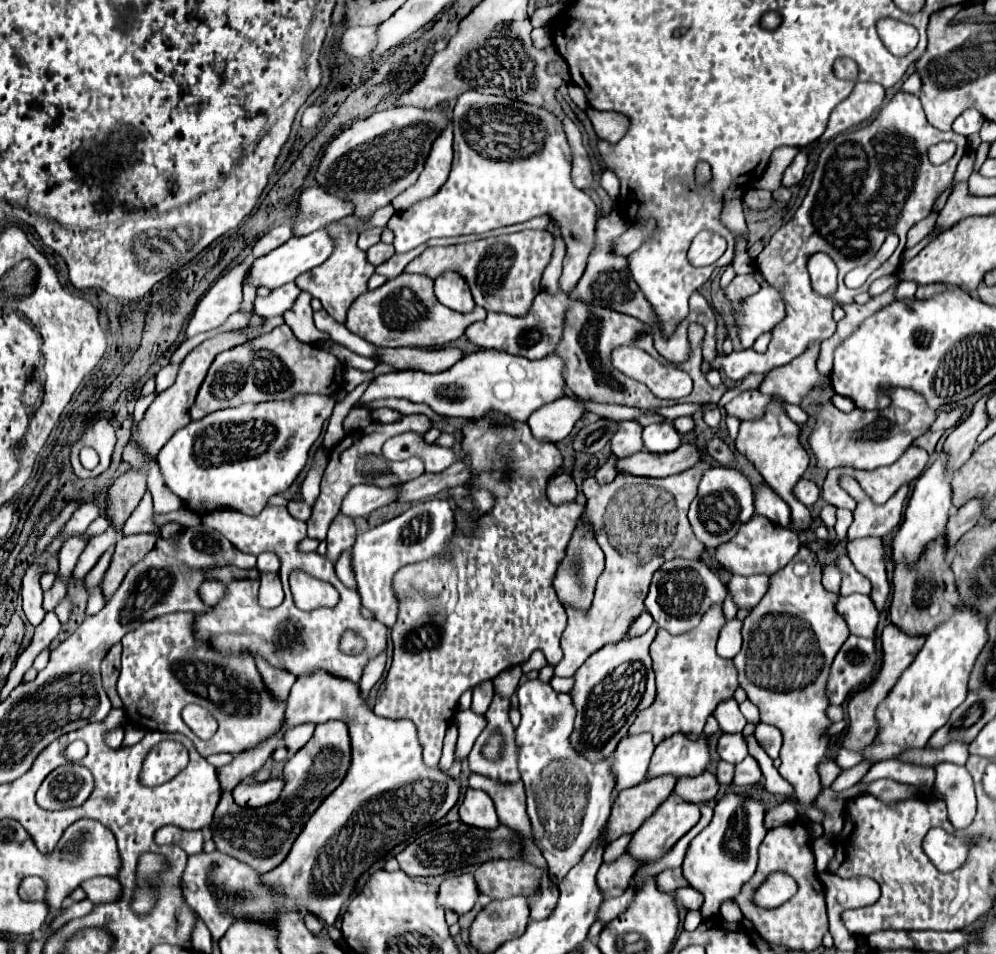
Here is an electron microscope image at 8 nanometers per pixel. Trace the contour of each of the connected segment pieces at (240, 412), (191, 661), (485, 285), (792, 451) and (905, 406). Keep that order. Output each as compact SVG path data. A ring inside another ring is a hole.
M296 395L292 401L270 401L258 405L242 405L238 409L224 409L204 419L190 421L186 427L176 431L172 439L160 449L158 465L164 477L164 485L178 495L190 509L206 505L214 509L238 509L246 515L256 517L272 495L284 493L300 475L306 465L308 451L320 437L324 421L332 415L334 399L324 395Z
M168 613L142 623L122 639L122 669L118 695L124 703L126 723L134 727L180 731L188 735L202 757L212 753L242 753L274 735L284 721L284 703L276 703L248 655L220 655L192 633L194 613ZM190 703L206 707L218 721L218 731L208 741L196 737L182 721L182 709Z
M520 231L512 235L486 237L474 243L454 247L428 247L422 255L410 261L404 273L420 273L436 279L444 271L454 271L470 285L474 303L492 313L524 317L532 299L540 291L540 279L552 259L554 237L548 231Z
M772 397L774 401L768 405L766 415L758 421L746 421L740 425L740 433L736 439L736 449L754 463L754 467L760 471L760 475L764 477L764 481L790 505L791 526L798 531L808 531L812 524L812 515L808 511L808 507L804 507L804 503L800 503L792 491L798 483L798 479L802 477L802 473L806 471L808 463L810 463L810 455L806 453L806 449L800 445L800 427L786 415L786 411L782 409L782 399L780 397Z
M896 389L896 399L884 411L862 411L852 413L838 411L830 401L818 403L816 407L816 427L810 435L810 447L816 455L818 469L830 471L834 467L856 467L856 469L876 469L882 465L892 465L898 457L912 445L916 437L926 433L936 419L922 395L908 389Z

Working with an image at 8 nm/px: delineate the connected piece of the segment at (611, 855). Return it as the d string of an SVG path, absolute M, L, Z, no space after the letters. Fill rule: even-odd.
M622 835L620 839L612 841L612 843L604 849L604 863L612 863L612 861L616 861L616 859L624 853L624 849L628 847L630 839L632 839L632 835Z

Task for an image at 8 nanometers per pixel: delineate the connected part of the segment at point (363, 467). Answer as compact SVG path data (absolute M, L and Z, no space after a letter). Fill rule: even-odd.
M402 415L402 419L398 419L394 423L376 423L376 421L372 421L368 427L346 435L334 449L330 449L328 467L322 475L320 497L318 497L318 501L312 509L312 517L308 519L308 537L318 539L318 541L326 539L328 527L340 511L340 503L342 503L344 495L354 485L368 483L368 485L376 485L376 487L396 487L396 485L402 485L404 481L412 481L418 475L422 475L424 465L422 465L420 459L410 459L410 461L402 461L402 463L388 461L382 455L382 445L384 445L386 439L390 439L398 433L406 433L406 431L426 433L428 427L432 427L432 421L426 415Z

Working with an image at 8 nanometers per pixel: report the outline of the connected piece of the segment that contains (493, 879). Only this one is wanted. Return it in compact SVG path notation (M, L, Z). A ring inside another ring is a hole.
M488 861L474 871L478 893L490 899L506 899L514 895L536 895L544 869L524 861Z

